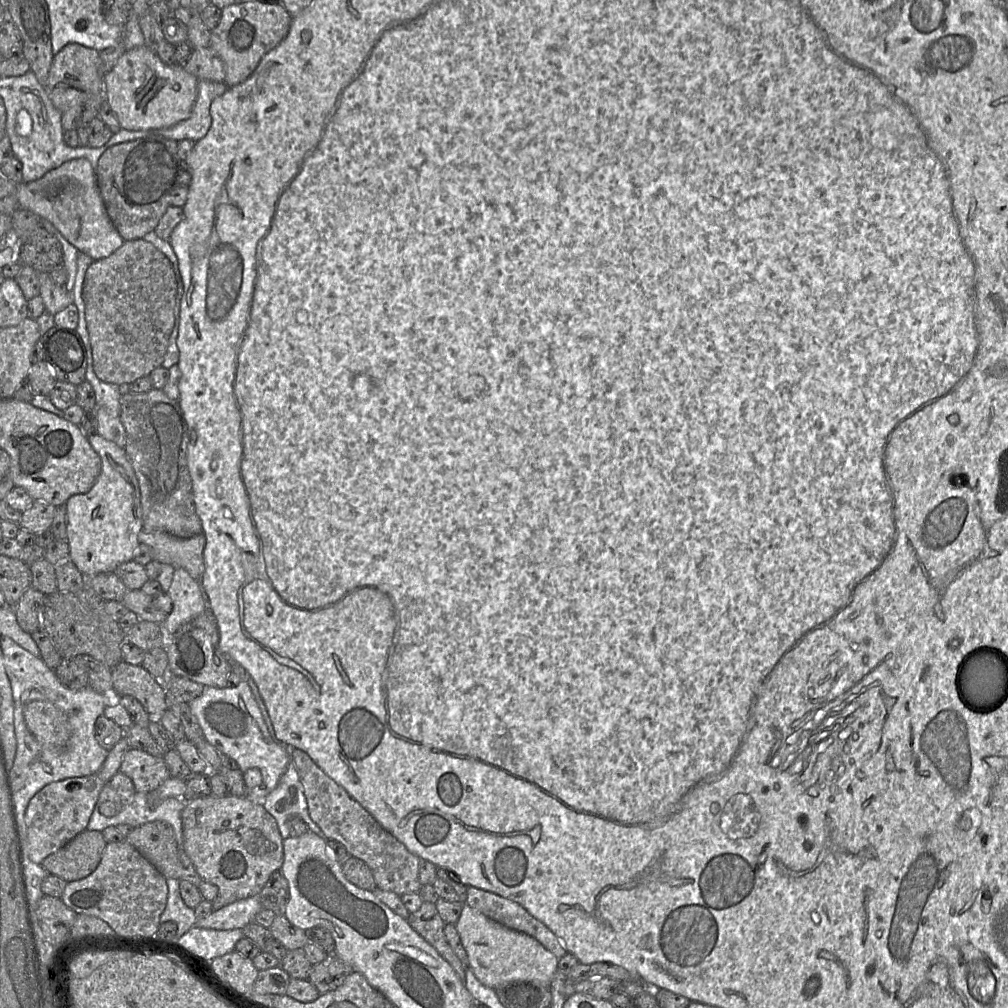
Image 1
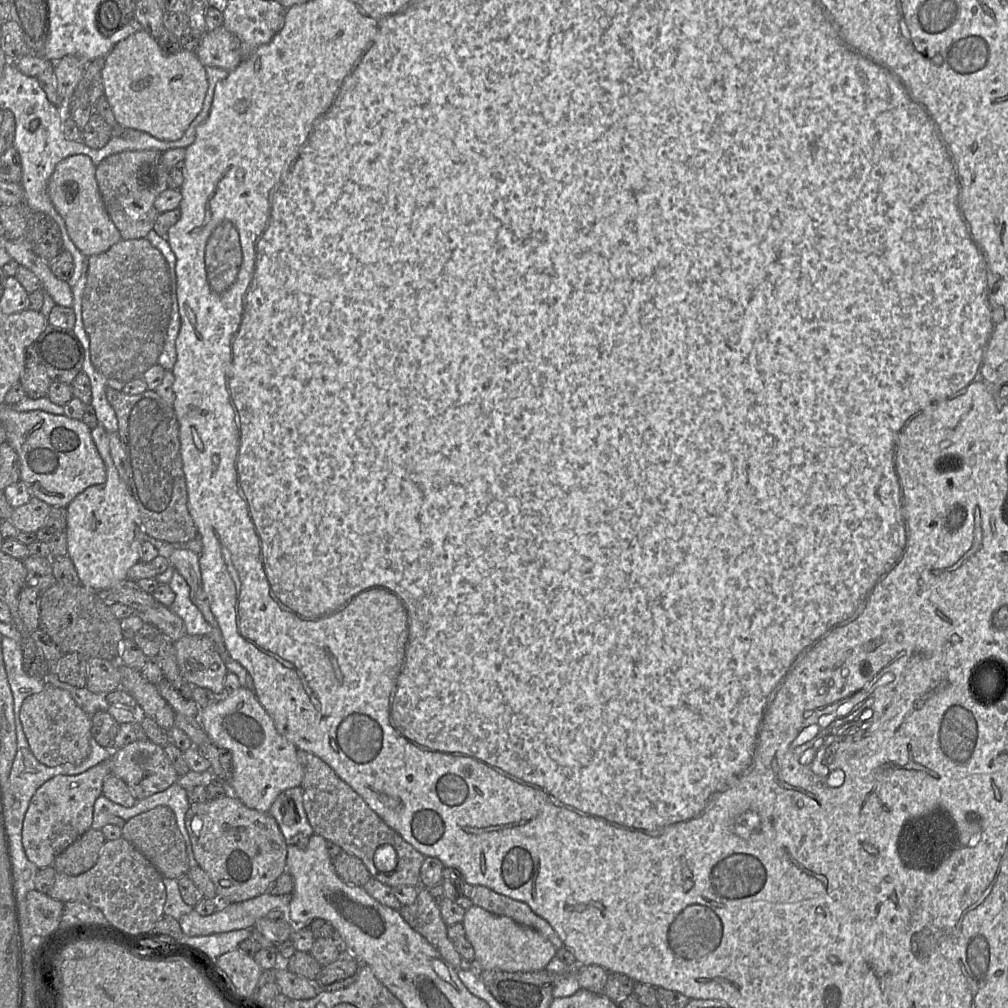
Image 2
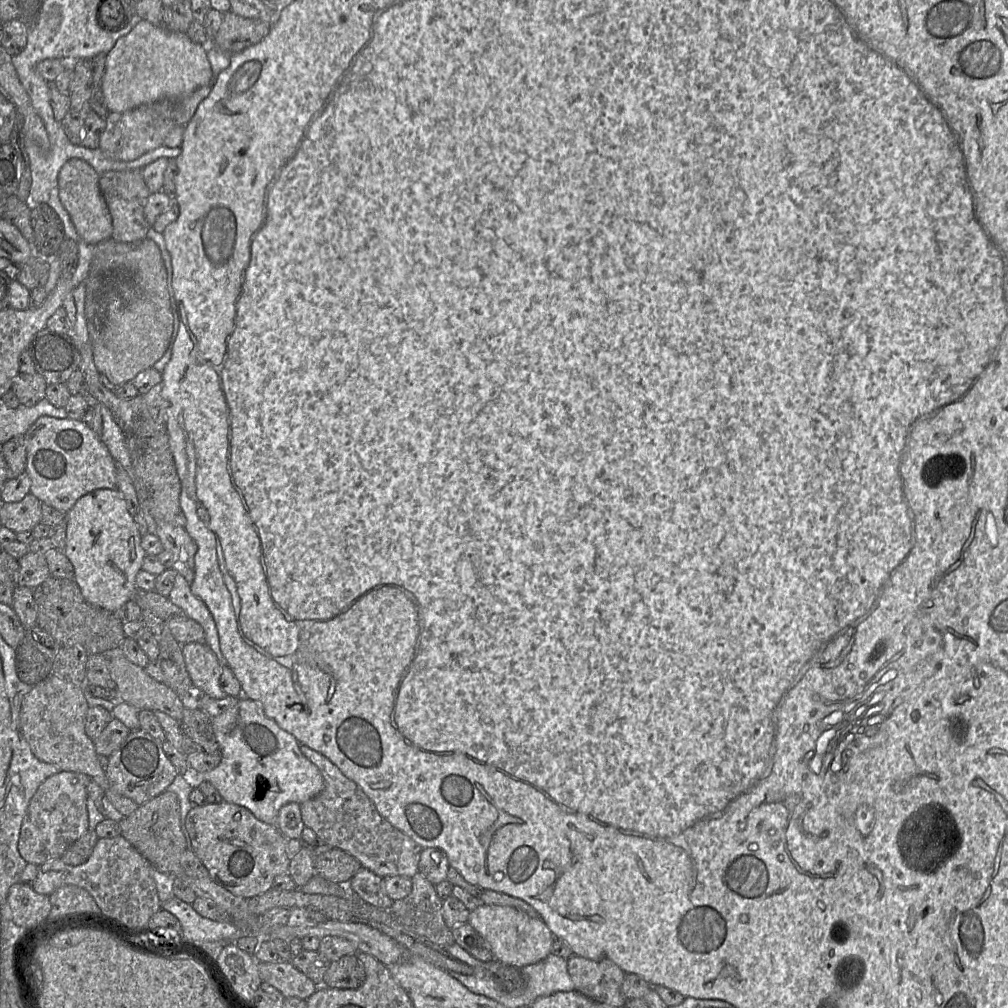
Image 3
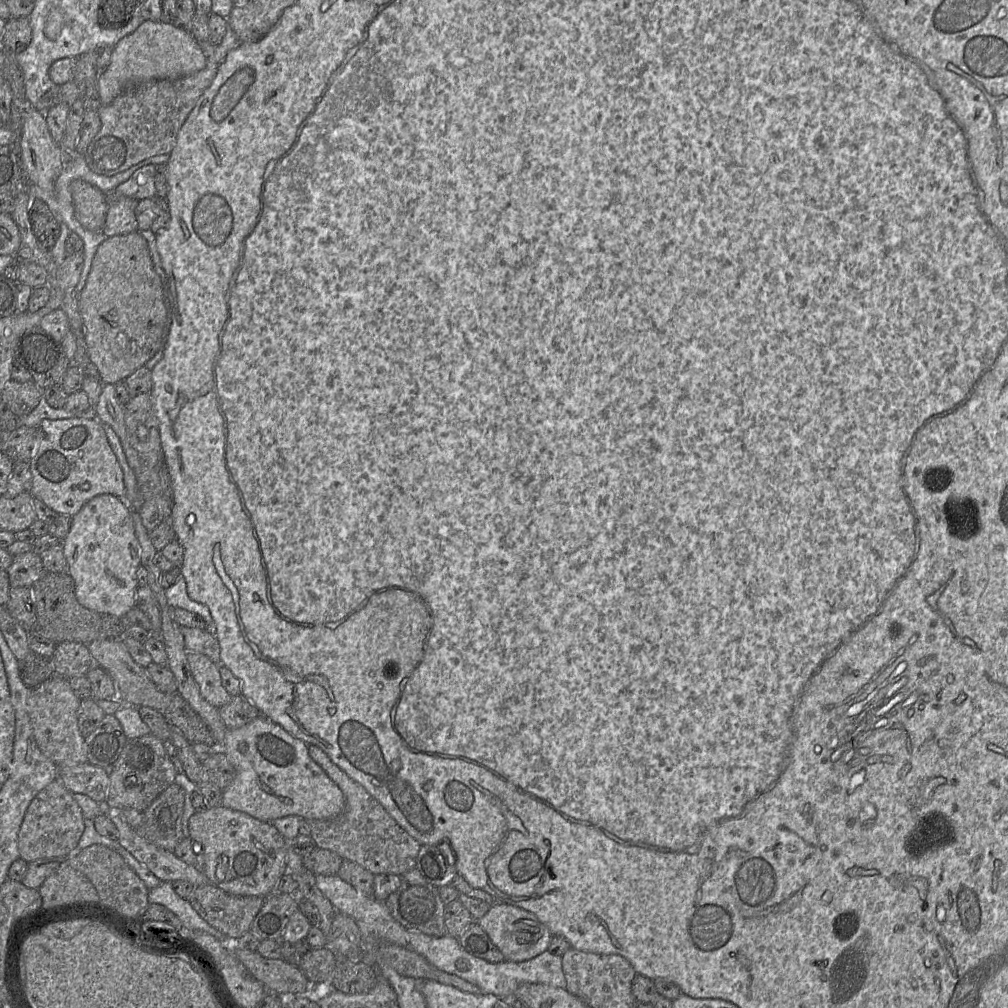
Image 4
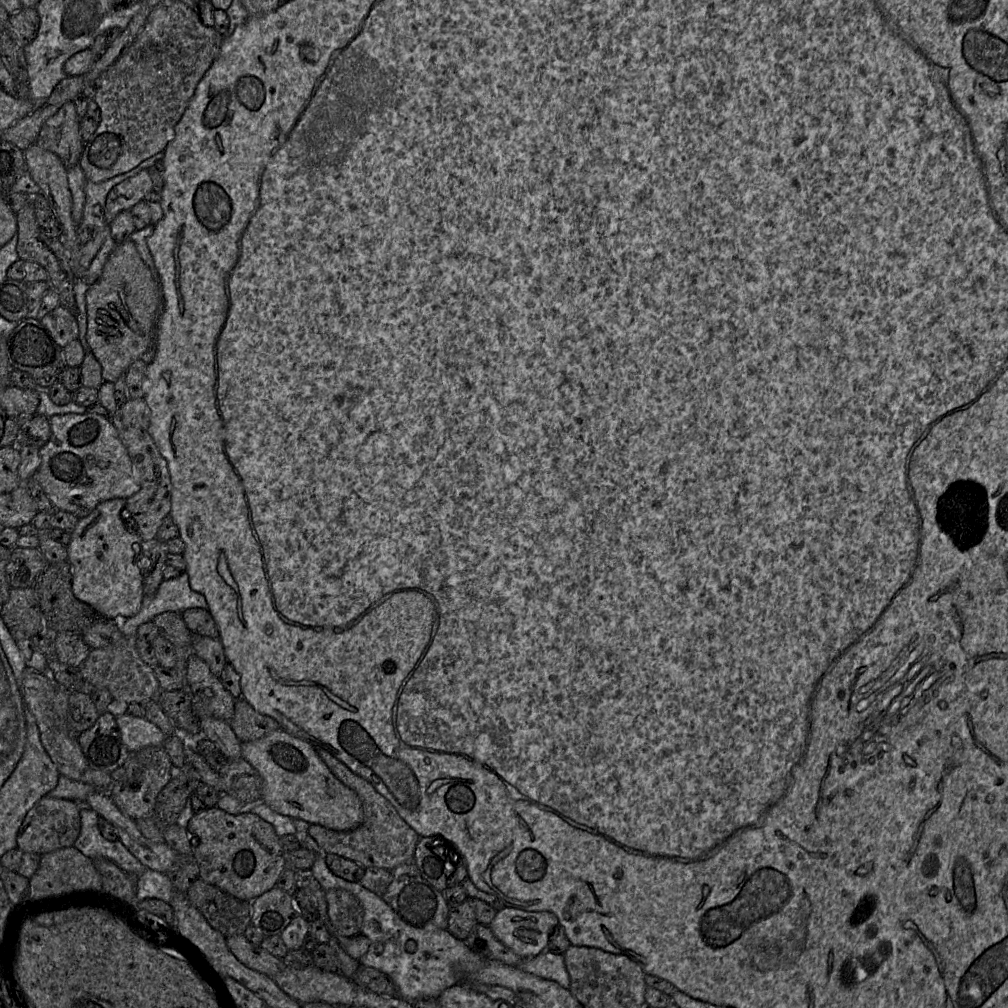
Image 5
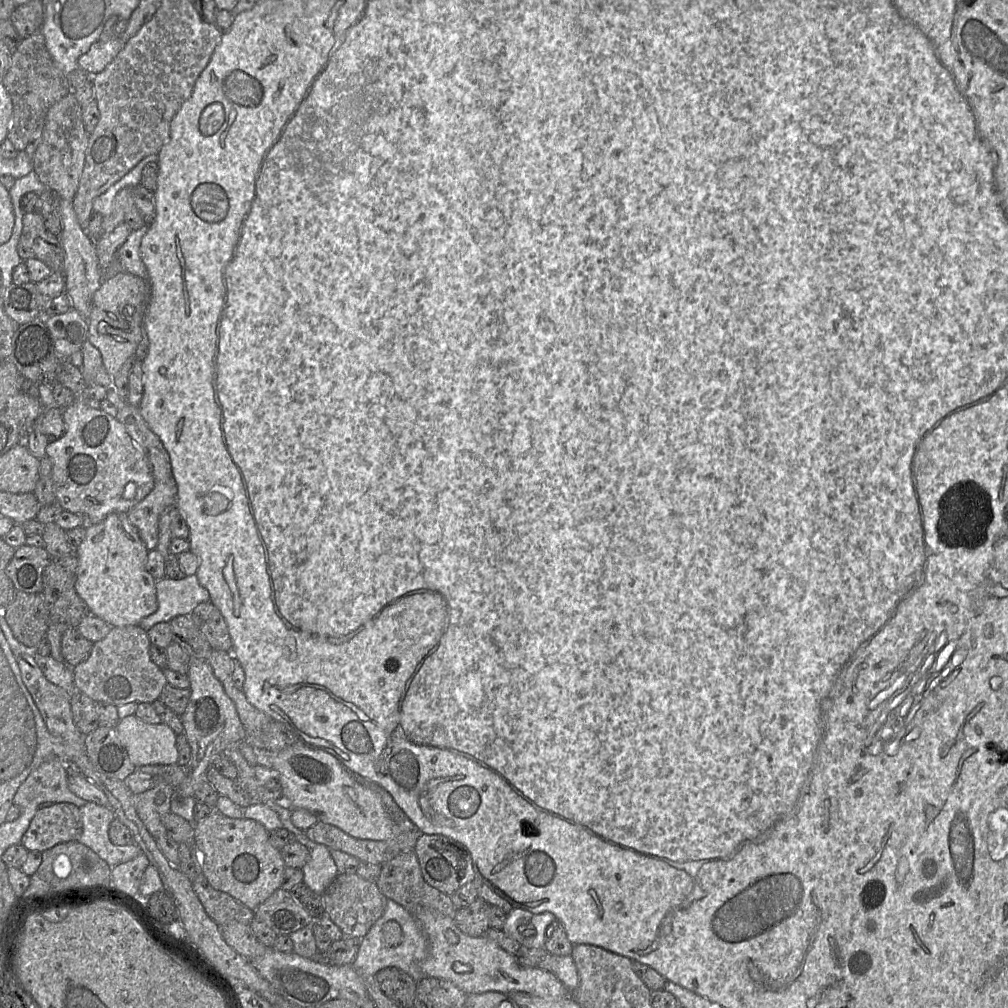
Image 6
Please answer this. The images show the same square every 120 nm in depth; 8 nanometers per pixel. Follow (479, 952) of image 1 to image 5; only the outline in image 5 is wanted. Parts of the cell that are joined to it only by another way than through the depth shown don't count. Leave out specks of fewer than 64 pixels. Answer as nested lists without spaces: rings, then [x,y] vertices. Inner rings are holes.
[[[503,906],[489,927],[502,944],[526,959],[547,949],[550,936],[558,925],[558,918],[552,912],[528,912]]]

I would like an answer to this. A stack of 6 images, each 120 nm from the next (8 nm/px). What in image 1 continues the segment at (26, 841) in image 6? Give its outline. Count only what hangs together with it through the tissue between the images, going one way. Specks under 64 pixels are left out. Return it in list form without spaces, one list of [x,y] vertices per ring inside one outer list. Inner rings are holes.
[[[123,736],[108,752],[98,772],[88,776],[67,778],[51,783],[42,788],[30,800],[25,822],[29,845],[28,857],[32,862],[41,864],[45,858],[58,851],[79,833],[87,829],[102,788],[119,771],[123,756],[129,748],[129,744]]]

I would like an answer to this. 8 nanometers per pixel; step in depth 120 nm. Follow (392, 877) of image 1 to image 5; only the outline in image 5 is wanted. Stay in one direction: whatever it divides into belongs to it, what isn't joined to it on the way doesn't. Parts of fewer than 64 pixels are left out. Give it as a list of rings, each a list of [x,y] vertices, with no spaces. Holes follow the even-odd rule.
[[[316,747],[316,752],[334,776],[356,792],[363,807],[363,822],[349,831],[335,831],[311,824],[308,834],[327,854],[336,854],[352,860],[365,869],[376,867],[391,871],[404,863],[414,861],[415,848],[420,836],[401,818],[393,805],[379,794],[371,783],[353,773],[329,751]]]

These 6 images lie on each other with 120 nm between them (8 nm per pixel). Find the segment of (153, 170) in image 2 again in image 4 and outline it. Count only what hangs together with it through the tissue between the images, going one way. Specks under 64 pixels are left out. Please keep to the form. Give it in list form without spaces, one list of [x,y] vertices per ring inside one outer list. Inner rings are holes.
[[[114,189],[107,194],[107,214],[105,225],[102,230],[106,238],[138,231],[138,223],[135,217],[137,203],[138,200],[115,194]]]

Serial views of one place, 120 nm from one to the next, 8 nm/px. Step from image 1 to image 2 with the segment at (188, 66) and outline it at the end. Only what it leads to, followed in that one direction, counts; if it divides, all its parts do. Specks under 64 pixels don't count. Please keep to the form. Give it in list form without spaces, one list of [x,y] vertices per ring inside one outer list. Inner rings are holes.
[[[223,26],[207,31],[195,53],[205,67],[218,67],[228,72],[242,61],[239,38]]]

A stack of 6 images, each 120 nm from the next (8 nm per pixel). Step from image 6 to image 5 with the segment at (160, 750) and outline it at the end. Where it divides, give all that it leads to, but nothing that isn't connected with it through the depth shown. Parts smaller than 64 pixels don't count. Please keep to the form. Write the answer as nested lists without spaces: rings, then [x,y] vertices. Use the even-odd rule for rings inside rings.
[[[128,713],[116,717],[121,738],[129,752],[148,746],[163,746],[166,735],[145,717],[136,717]]]

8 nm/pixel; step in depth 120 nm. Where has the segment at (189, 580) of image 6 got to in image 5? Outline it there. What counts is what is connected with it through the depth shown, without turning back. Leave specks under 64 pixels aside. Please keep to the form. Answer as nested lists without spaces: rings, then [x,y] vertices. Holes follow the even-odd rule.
[[[187,572],[179,577],[163,580],[154,595],[144,595],[140,611],[120,620],[120,630],[124,636],[137,637],[137,629],[165,612],[182,613],[189,608],[209,608],[205,597],[192,590]]]

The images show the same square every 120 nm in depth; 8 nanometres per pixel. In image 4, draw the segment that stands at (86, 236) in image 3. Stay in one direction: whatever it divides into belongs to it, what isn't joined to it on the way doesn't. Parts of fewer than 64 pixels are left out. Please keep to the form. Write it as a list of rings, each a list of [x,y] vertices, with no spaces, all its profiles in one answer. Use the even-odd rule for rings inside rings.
[[[81,179],[73,180],[69,188],[77,221],[86,230],[102,232],[107,214],[107,195]]]

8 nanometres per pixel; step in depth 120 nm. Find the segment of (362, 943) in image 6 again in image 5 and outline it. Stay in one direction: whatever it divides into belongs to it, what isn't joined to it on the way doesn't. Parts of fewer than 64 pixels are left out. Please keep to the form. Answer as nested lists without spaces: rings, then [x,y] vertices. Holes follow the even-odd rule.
[[[315,855],[316,860],[310,870],[321,888],[324,891],[347,890],[362,905],[364,916],[361,934],[369,938],[370,947],[360,958],[360,965],[385,973],[394,983],[397,995],[410,1003],[422,999],[438,999],[444,990],[463,982],[462,957],[472,952],[464,941],[456,939],[447,929],[420,928],[406,923],[381,896],[369,891],[358,882],[350,882],[336,876],[327,866],[325,855]],[[408,940],[414,940],[417,943],[414,953],[409,953],[405,949]]]

